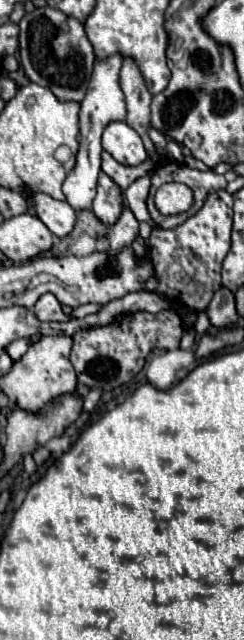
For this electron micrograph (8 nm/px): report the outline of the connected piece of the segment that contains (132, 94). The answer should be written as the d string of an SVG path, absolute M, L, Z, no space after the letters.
M126 57L120 69L120 87L122 93L126 95L126 105L128 105L128 117L126 123L136 129L136 133L142 137L146 151L150 153L150 159L156 157L156 147L148 137L148 127L150 127L150 91L146 87L144 75L140 73L140 67L132 61L132 57Z

